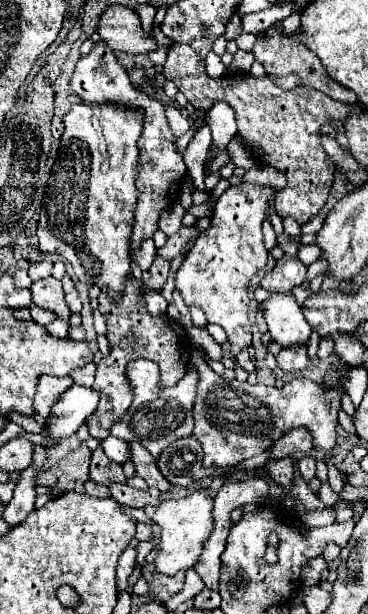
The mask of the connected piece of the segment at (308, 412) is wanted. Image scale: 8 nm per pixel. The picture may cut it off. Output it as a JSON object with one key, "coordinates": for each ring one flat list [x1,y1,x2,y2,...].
{"coordinates":[[193,352,191,362,197,366,199,384,193,402,193,436,199,440,205,456,217,466,235,466,273,446,287,430,305,426,315,436,315,448,329,452,335,446,335,426,339,400,343,392,323,392,309,378,297,378,283,388,247,384,239,380,227,382,215,374,199,352]]}

